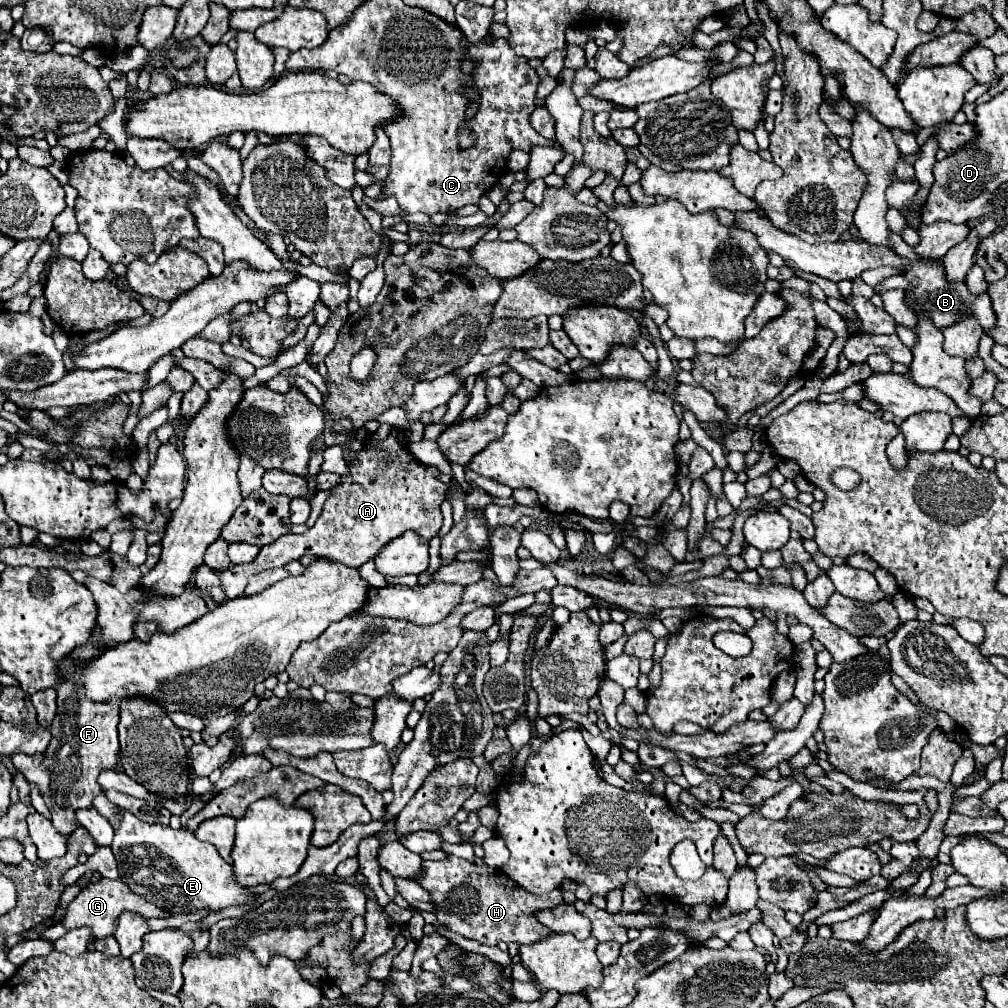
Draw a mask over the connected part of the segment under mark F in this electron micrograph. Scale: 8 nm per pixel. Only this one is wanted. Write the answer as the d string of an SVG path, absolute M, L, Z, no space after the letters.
M60 682L56 686L58 692L58 712L56 718L50 726L50 746L44 752L44 766L50 770L50 796L52 800L66 808L70 806L72 810L78 808L90 808L92 800L102 792L100 784L98 784L98 774L102 770L118 770L118 704L120 700L108 700L108 702L92 702L84 696L84 690L80 690L80 686L72 686L72 682Z

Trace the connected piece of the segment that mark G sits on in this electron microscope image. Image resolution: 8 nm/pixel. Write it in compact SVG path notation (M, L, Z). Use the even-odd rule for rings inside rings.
M98 880L94 884L88 884L66 908L66 914L62 918L62 926L66 930L72 930L72 928L80 928L80 926L86 926L92 930L94 938L106 938L112 934L112 926L116 926L116 918L124 912L132 912L132 914L138 914L142 918L168 918L168 912L156 908L154 904L146 902L142 896L130 892L130 888L122 882L122 880Z

